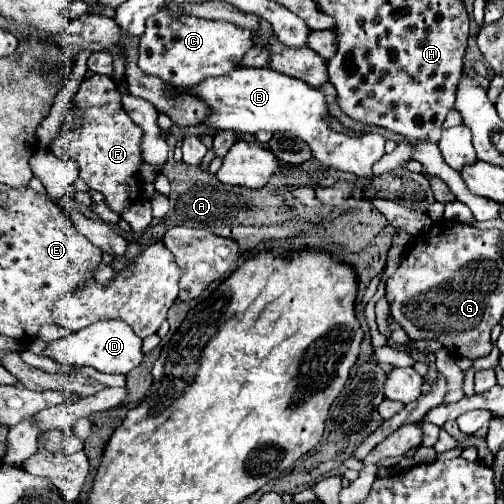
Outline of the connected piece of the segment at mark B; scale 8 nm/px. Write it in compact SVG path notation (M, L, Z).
M238 67L232 73L224 75L224 77L208 77L206 81L202 81L196 89L188 91L200 99L204 99L210 107L210 117L204 121L208 127L214 127L218 131L238 131L242 135L254 135L258 131L268 131L268 133L294 133L298 135L302 141L308 143L308 147L312 149L312 157L328 169L338 169L338 171L350 171L354 175L370 175L372 173L372 165L376 161L380 161L380 157L384 155L384 137L378 133L362 133L360 137L350 137L342 131L334 131L330 125L330 119L334 119L330 115L328 103L324 93L320 93L318 89L310 87L308 83L296 79L296 77L288 77L282 73L272 71L270 67L262 67L262 69L248 69L248 67Z

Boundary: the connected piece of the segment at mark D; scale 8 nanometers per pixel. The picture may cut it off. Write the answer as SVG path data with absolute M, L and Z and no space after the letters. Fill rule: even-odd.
M96 321L90 327L84 327L76 333L66 335L64 339L48 343L46 357L72 367L94 367L102 373L128 373L136 367L140 367L144 353L142 353L142 339L136 337L130 325L124 325L124 321Z

